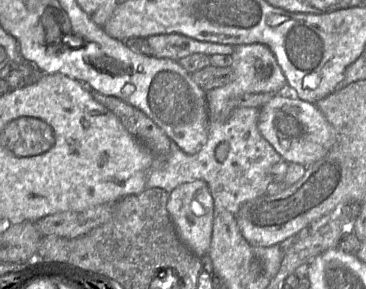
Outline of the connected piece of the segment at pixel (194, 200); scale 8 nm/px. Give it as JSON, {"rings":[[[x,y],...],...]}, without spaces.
{"rings":[[[195,180],[177,186],[169,193],[167,209],[180,239],[196,256],[206,256],[211,243],[214,220],[214,198],[206,182]]]}

